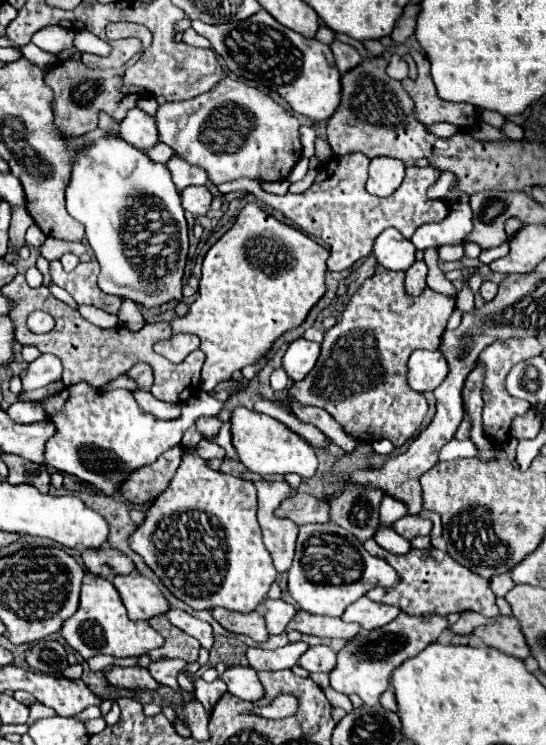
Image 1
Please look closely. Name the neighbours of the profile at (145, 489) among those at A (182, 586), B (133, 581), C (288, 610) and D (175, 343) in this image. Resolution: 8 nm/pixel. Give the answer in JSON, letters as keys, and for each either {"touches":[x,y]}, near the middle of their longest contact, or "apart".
{"A":{"touches":[172,477]},"B":"apart","C":"apart","D":"apart"}

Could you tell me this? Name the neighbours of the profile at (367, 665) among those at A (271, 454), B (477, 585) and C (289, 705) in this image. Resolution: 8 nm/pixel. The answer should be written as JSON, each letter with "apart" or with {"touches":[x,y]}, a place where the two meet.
{"A":"apart","B":{"touches":[422,616]},"C":"apart"}

